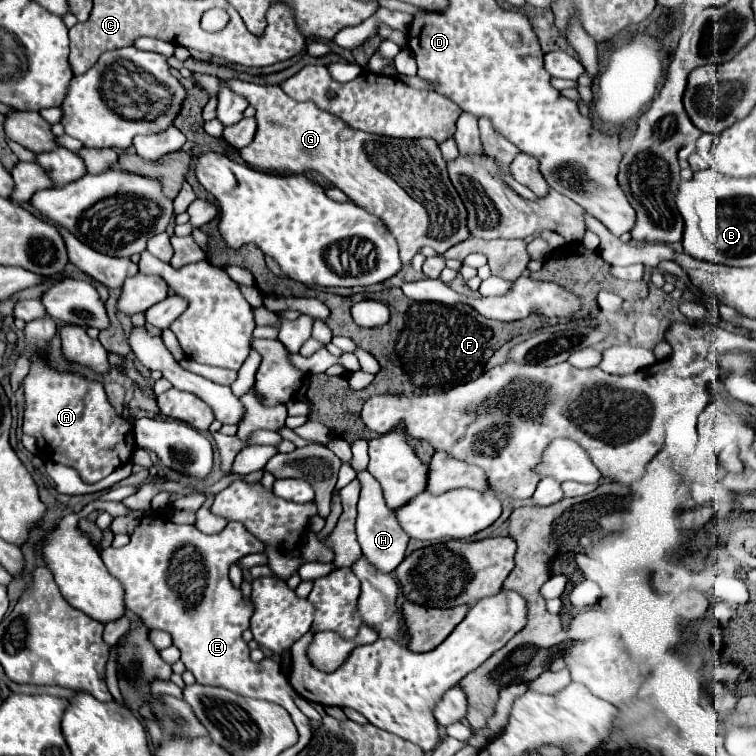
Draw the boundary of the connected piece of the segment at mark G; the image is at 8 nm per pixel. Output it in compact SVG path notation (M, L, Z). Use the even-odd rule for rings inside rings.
M194 73L192 79L200 91L208 93L208 97L216 97L220 87L226 85L256 109L258 131L254 141L240 149L240 155L248 165L268 173L320 171L356 205L386 223L398 241L404 265L408 265L424 245L442 255L452 245L470 237L464 203L448 179L446 161L434 139L396 139L352 129L340 121L340 117L320 109L312 101L294 101L276 85L256 85L240 79L222 81L202 73ZM430 223L436 231L430 231Z

